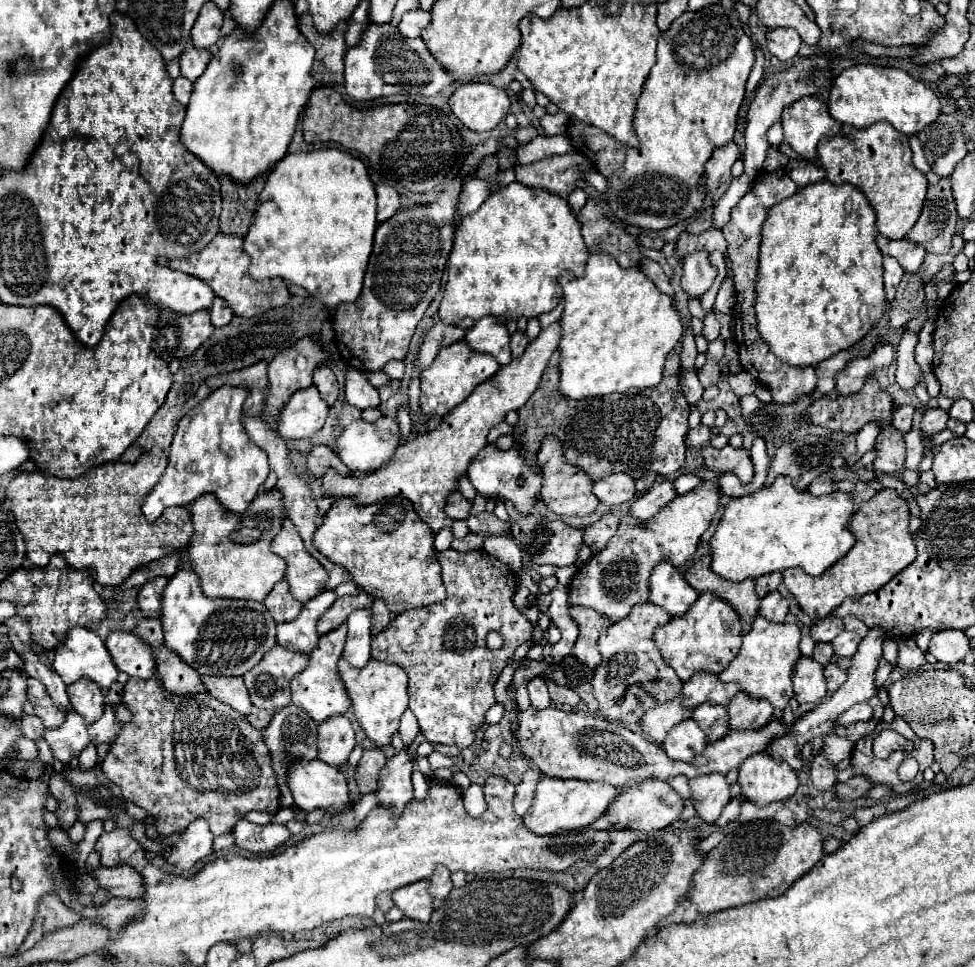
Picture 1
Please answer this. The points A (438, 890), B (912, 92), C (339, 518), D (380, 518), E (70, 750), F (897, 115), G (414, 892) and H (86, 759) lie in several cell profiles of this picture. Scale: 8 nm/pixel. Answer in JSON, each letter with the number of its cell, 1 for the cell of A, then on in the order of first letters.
{"A":1,"B":2,"C":3,"D":3,"E":4,"F":2,"G":5,"H":6}

